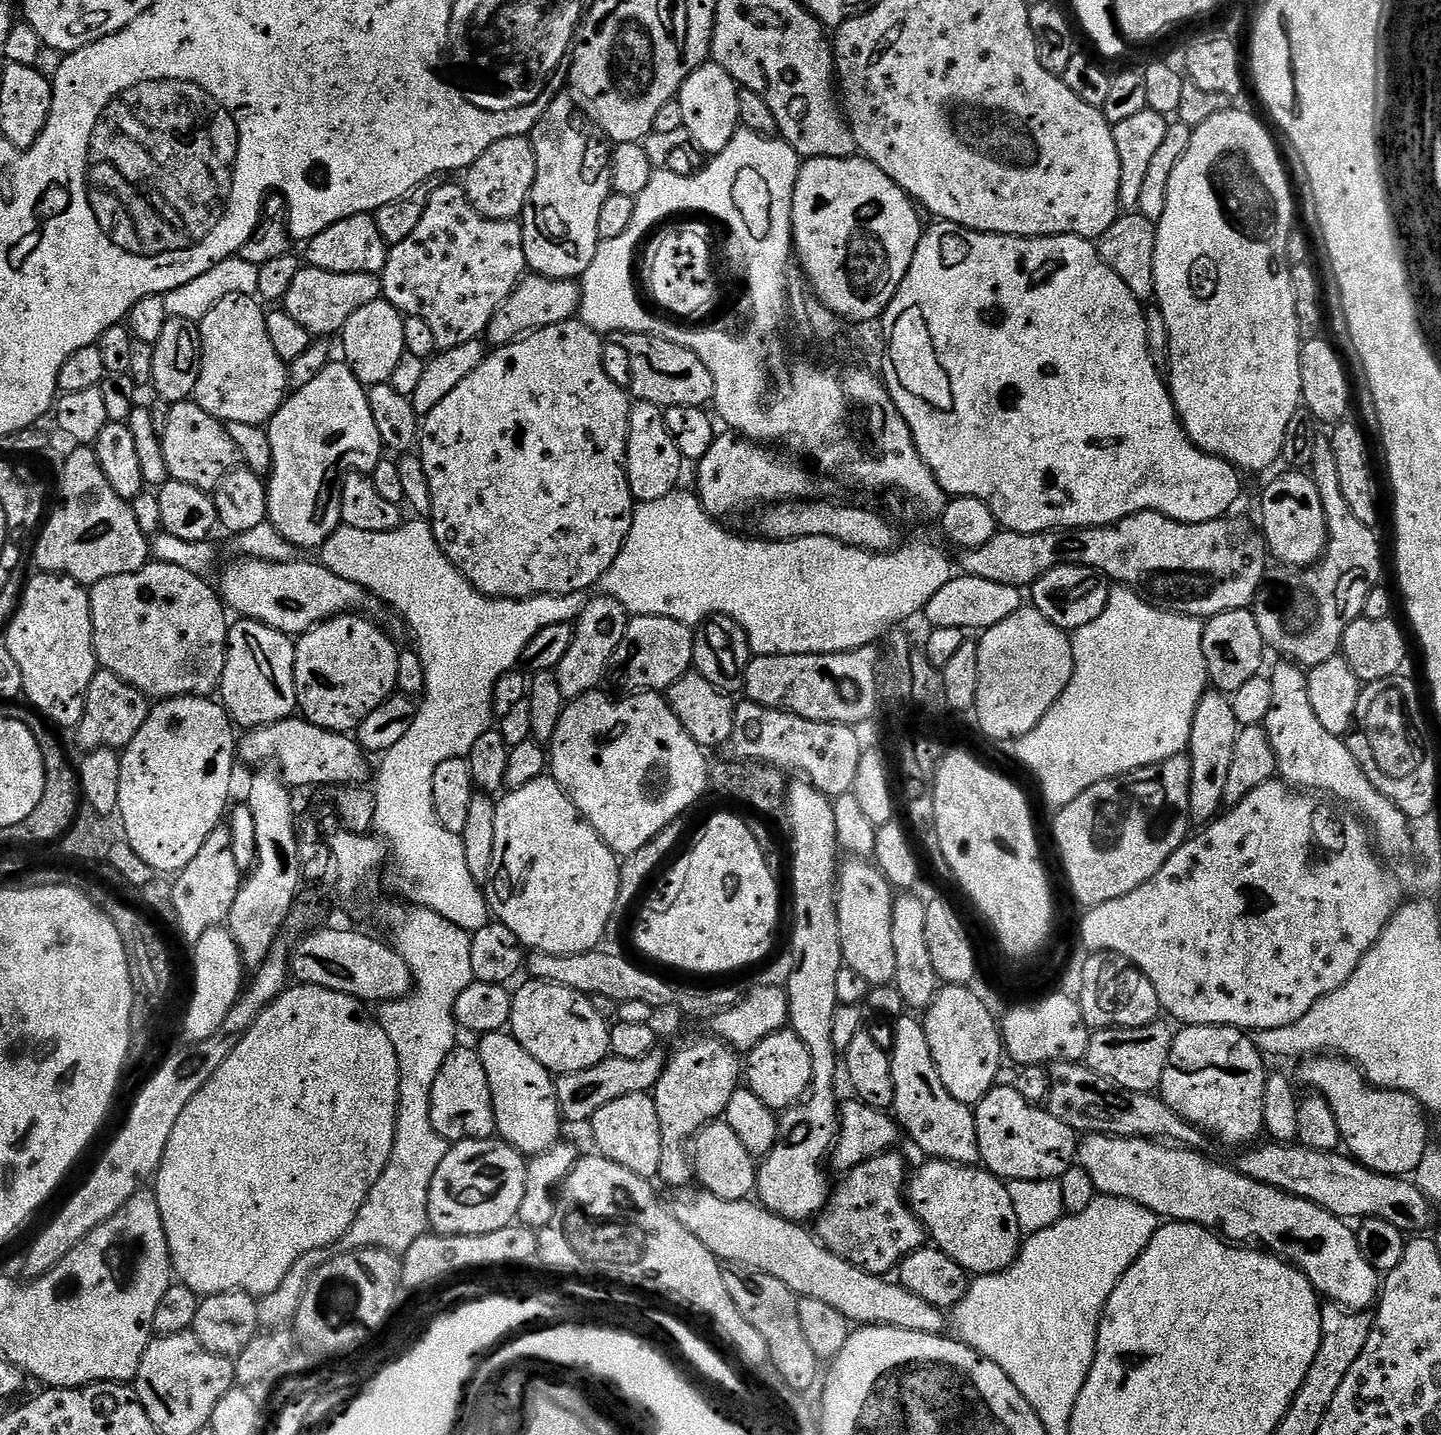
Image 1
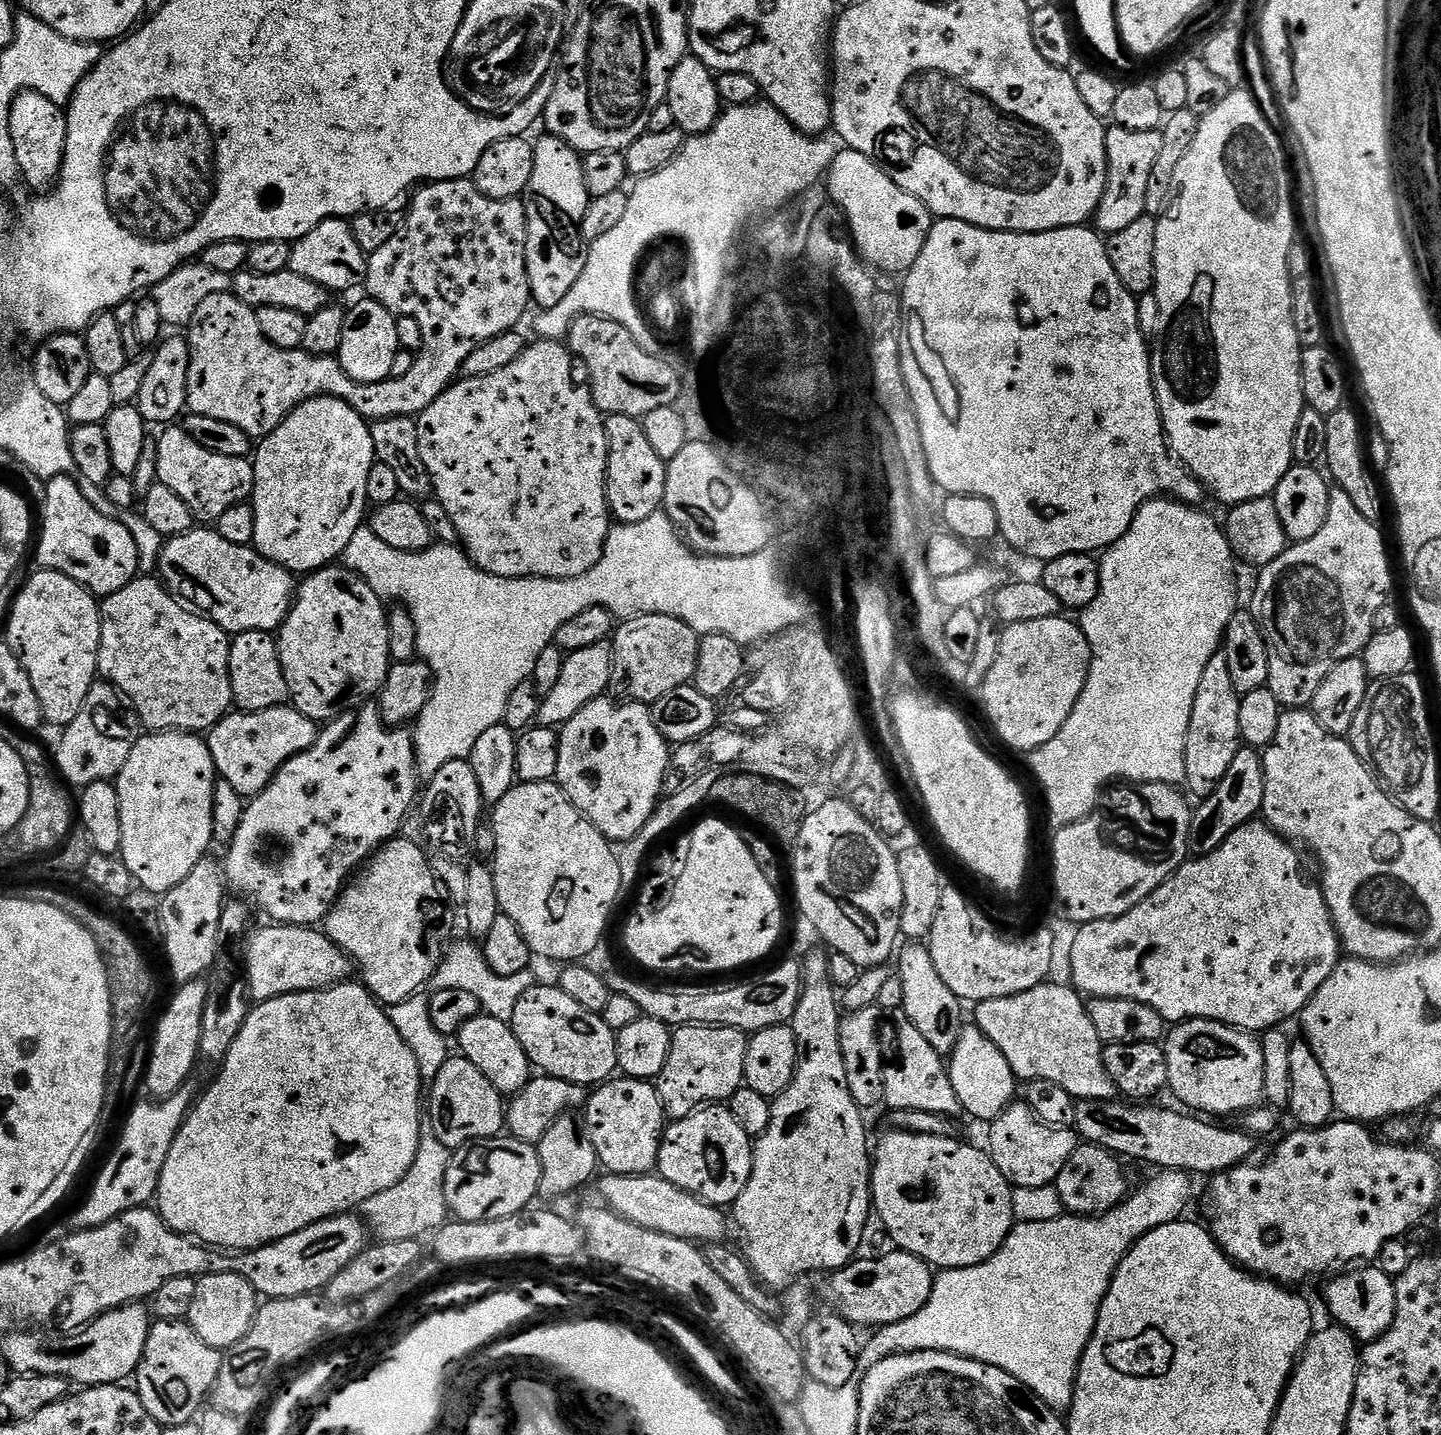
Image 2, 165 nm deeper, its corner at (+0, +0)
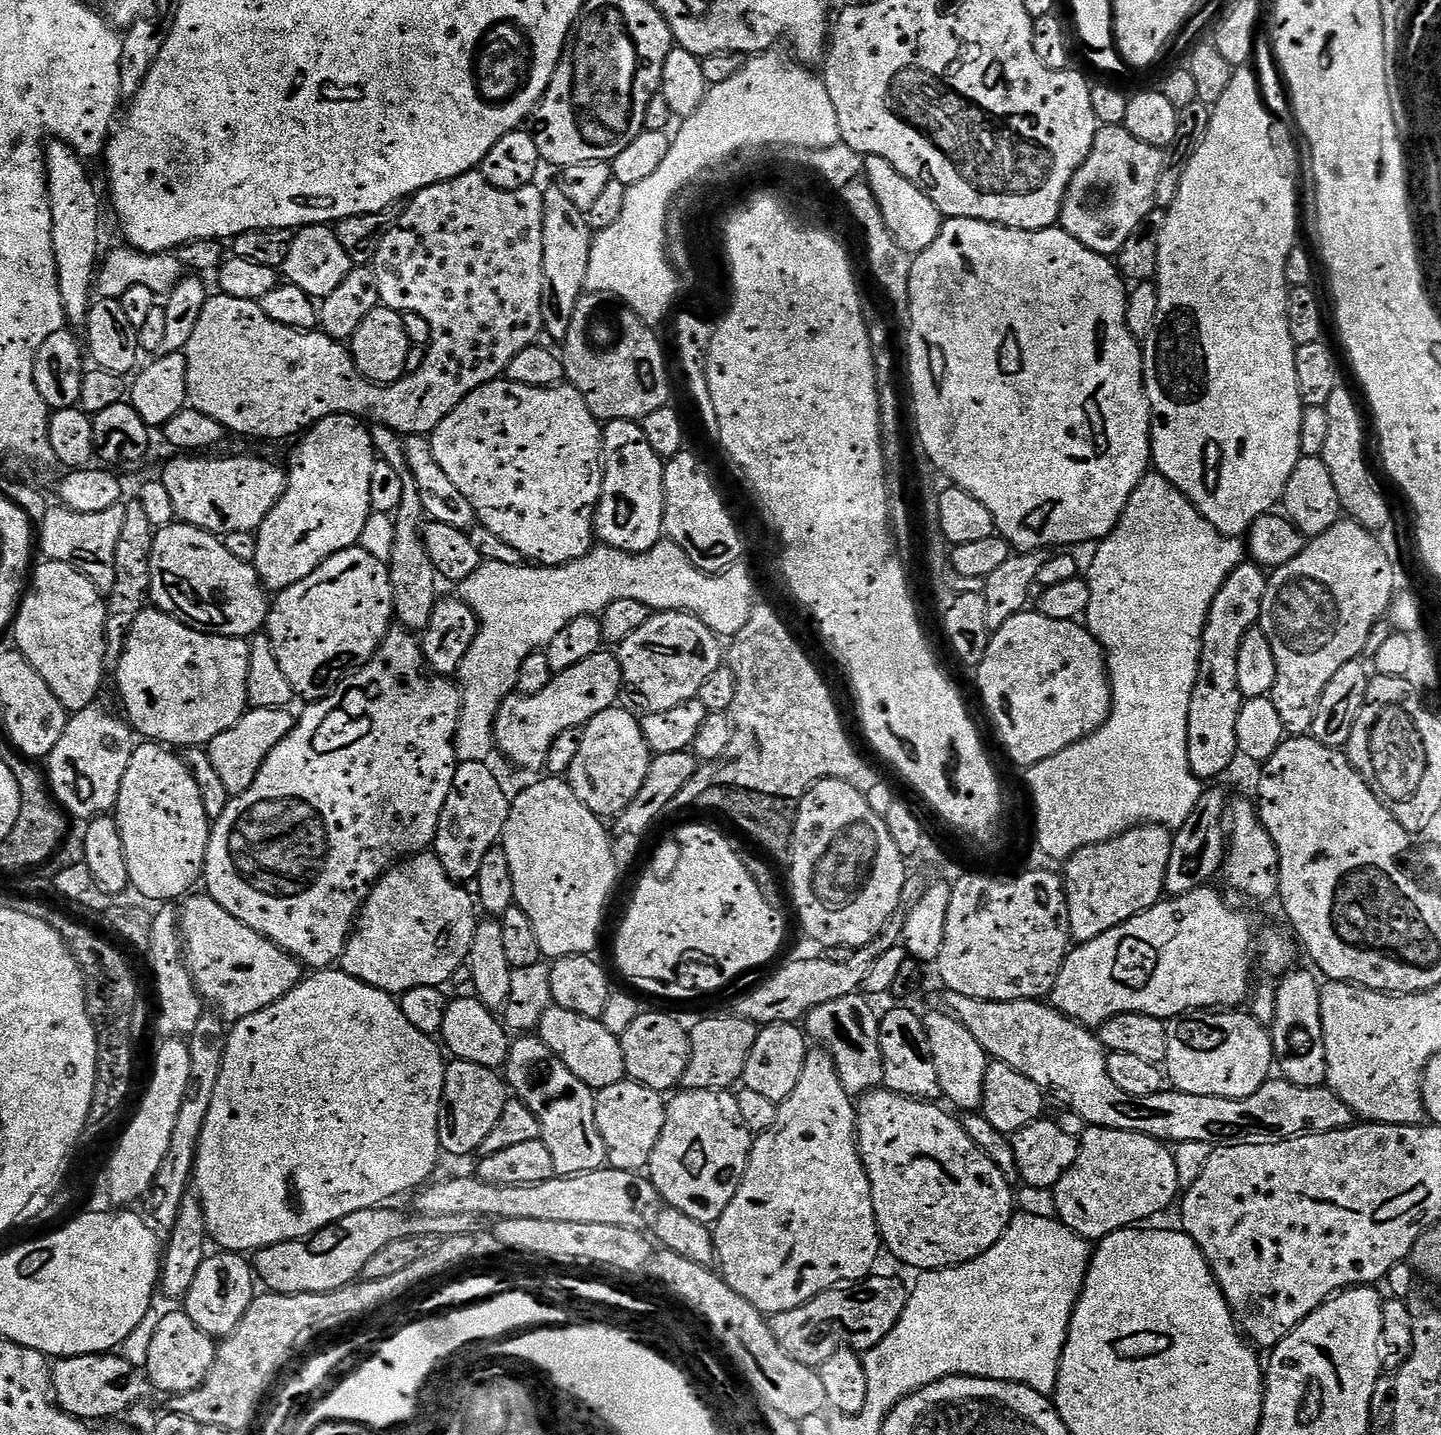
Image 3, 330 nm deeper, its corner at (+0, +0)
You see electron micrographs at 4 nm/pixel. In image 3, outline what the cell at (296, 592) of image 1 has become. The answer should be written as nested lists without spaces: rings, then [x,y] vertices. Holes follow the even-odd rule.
[[[173,522],[153,535],[150,582],[151,603],[199,632],[251,638],[268,619],[270,596],[255,567],[234,558],[221,537],[183,522]]]

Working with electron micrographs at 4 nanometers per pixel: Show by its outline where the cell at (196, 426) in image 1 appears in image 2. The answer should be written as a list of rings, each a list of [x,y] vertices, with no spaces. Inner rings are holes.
[[[168,426],[158,436],[159,483],[170,486],[186,506],[190,506],[193,517],[200,522],[215,522],[234,506],[245,503],[254,490],[253,461],[248,458],[226,458],[226,454],[214,454],[206,446],[198,446],[194,438],[182,426]]]

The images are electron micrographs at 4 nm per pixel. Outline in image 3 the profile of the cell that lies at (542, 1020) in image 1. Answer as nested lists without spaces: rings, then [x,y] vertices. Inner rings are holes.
[[[553,1006],[542,1014],[538,1035],[550,1050],[554,1050],[554,1054],[558,1054],[558,1058],[562,1058],[570,1074],[574,1074],[574,1078],[582,1078],[582,1082],[593,1090],[614,1086],[628,1075],[619,1036],[610,1034],[600,1019],[586,1018],[586,1014],[574,1014],[574,1010]]]

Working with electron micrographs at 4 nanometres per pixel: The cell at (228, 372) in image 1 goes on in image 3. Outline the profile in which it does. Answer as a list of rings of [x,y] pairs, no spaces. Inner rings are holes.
[[[473,170],[464,172],[461,176],[455,176],[453,180],[443,180],[440,184],[432,184],[429,188],[423,188],[403,205],[403,207],[405,206],[404,212],[402,208],[396,217],[396,223],[388,229],[386,238],[382,238],[382,246],[378,246],[378,254],[374,254],[370,267],[376,273],[381,297],[400,296],[401,302],[404,303],[403,307],[407,311],[422,314],[422,318],[426,318],[430,322],[432,343],[427,345],[424,361],[418,370],[401,376],[400,379],[387,386],[373,384],[372,381],[364,379],[363,374],[352,363],[349,349],[343,343],[327,338],[316,340],[317,333],[315,331],[282,326],[278,322],[266,318],[266,314],[255,300],[212,294],[209,295],[206,306],[198,318],[198,324],[194,326],[194,334],[190,334],[190,342],[183,350],[184,357],[188,359],[188,373],[186,374],[188,404],[202,414],[210,414],[210,418],[214,418],[214,422],[218,422],[229,433],[237,432],[240,436],[253,436],[256,440],[284,440],[287,436],[299,437],[327,416],[367,418],[376,424],[384,424],[387,428],[392,428],[399,432],[401,437],[428,436],[470,393],[478,390],[484,384],[489,384],[491,380],[501,379],[507,373],[513,358],[541,339],[540,336],[544,332],[544,323],[542,322],[544,192],[538,185],[539,183],[533,182],[518,190],[498,190],[498,186],[490,186],[490,182],[486,182],[486,178],[479,170]]]

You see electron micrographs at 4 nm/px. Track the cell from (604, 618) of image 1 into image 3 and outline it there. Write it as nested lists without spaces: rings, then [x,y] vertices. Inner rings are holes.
[[[607,651],[596,652],[578,662],[578,666],[555,673],[546,690],[538,690],[538,694],[513,694],[501,702],[492,735],[495,747],[509,763],[523,770],[543,769],[551,744],[564,730],[580,728],[621,699],[624,679],[620,673],[620,661]]]

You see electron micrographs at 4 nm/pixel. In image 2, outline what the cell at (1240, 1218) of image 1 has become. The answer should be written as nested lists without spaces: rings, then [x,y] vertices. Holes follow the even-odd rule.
[[[1364,1266],[1361,1272],[1348,1270],[1343,1274],[1336,1274],[1327,1281],[1324,1288],[1324,1300],[1328,1303],[1328,1312],[1335,1323],[1344,1328],[1361,1345],[1372,1344],[1394,1322],[1396,1313],[1396,1281],[1387,1276],[1380,1267]]]

